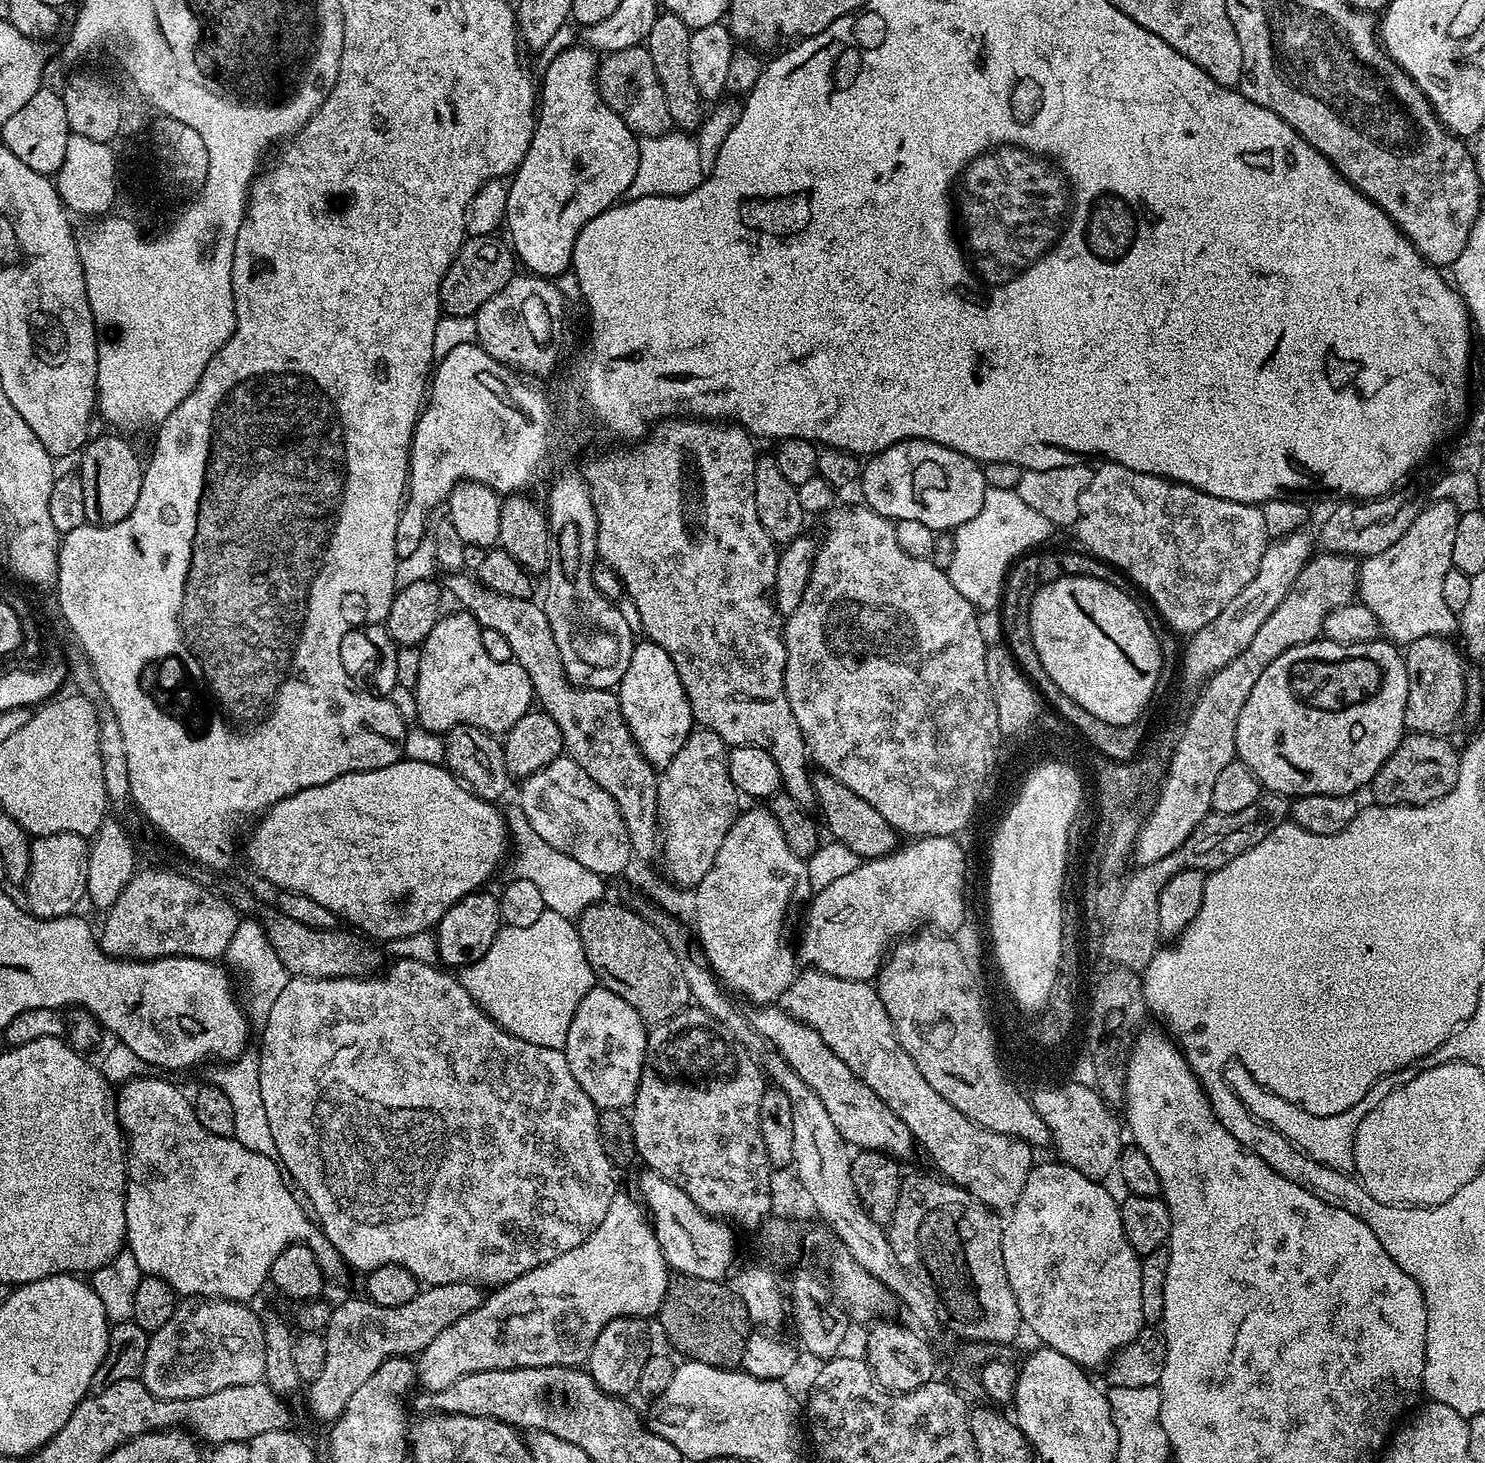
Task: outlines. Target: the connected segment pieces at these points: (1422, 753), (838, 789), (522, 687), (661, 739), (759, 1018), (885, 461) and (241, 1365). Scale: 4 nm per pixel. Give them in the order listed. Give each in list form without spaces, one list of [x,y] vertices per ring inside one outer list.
[[[1408,732],[1401,740],[1398,750],[1386,758],[1382,770],[1372,779],[1370,793],[1378,804],[1429,804],[1447,796],[1458,782],[1460,752],[1444,736],[1431,736],[1421,732]]]
[[[817,771],[812,778],[814,786],[814,794],[816,795],[815,807],[820,808],[820,812],[824,815],[823,827],[828,827],[828,832],[835,843],[846,846],[846,850],[854,850],[854,854],[860,857],[861,861],[877,860],[883,856],[891,856],[897,851],[898,833],[894,826],[890,826],[890,822],[886,822],[886,818],[882,818],[882,814],[878,814],[878,810],[874,810],[874,806],[870,806],[870,802],[866,802],[863,798],[858,798],[858,794],[854,794],[854,790],[850,790],[850,786],[842,786],[842,782],[838,782],[828,772]]]
[[[447,614],[441,615],[418,651],[416,716],[428,732],[447,734],[454,726],[469,724],[489,734],[506,734],[533,707],[532,683],[526,670],[515,662],[468,664],[468,640],[448,640]]]
[[[644,638],[640,641],[632,649],[630,666],[626,666],[626,674],[622,674],[618,685],[620,709],[638,750],[642,750],[653,768],[663,770],[674,754],[682,750],[686,738],[694,731],[694,721],[686,690],[682,690],[670,654],[652,640]]]
[[[756,1006],[751,1009],[750,1023],[757,1037],[769,1040],[775,1051],[787,1061],[788,1065],[796,1071],[798,1076],[822,1098],[822,1106],[826,1106],[826,1114],[834,1122],[838,1134],[849,1146],[856,1150],[866,1152],[885,1152],[887,1156],[893,1156],[896,1160],[904,1162],[912,1151],[917,1151],[916,1139],[910,1134],[906,1122],[822,1042],[822,1038],[810,1026],[806,1026],[801,1020],[789,1016],[787,1011],[780,1006]]]
[[[903,440],[863,465],[858,489],[864,495],[863,503],[893,522],[909,520],[936,532],[954,530],[978,510],[989,486],[984,481],[983,467],[958,450],[950,450],[929,440]]]
[[[184,1298],[177,1303],[176,1313],[156,1332],[151,1333],[146,1346],[146,1358],[144,1359],[144,1369],[140,1371],[139,1379],[144,1381],[146,1390],[154,1394],[157,1400],[189,1400],[210,1394],[214,1390],[222,1390],[226,1386],[242,1386],[243,1384],[259,1384],[264,1380],[264,1330],[262,1320],[259,1315],[248,1309],[249,1305],[235,1300],[214,1300],[211,1298]]]

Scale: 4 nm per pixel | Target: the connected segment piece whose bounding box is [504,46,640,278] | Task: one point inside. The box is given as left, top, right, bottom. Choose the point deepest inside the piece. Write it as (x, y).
(582, 157)

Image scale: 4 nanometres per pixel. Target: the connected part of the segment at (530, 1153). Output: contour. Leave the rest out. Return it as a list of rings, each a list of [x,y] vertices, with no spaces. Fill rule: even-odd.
[[[396,960],[387,968],[388,965],[379,974],[366,977],[292,978],[275,999],[266,1028],[259,1037],[258,1082],[262,1106],[266,1106],[266,1122],[270,1122],[270,1138],[274,1138],[283,1171],[302,1196],[304,1191],[303,1199],[310,1208],[312,1203],[311,1211],[326,1238],[330,1238],[334,1250],[338,1250],[345,1265],[352,1267],[353,1264],[364,1274],[378,1266],[397,1264],[410,1270],[410,1274],[424,1286],[469,1282],[477,1286],[499,1286],[586,1242],[605,1218],[618,1185],[612,1177],[614,1165],[606,1158],[606,1150],[602,1150],[598,1138],[596,1104],[586,1090],[578,1086],[574,1074],[570,1074],[563,1051],[522,1042],[514,1038],[514,1034],[499,1028],[476,1005],[474,998],[466,994],[459,979],[435,963]]]

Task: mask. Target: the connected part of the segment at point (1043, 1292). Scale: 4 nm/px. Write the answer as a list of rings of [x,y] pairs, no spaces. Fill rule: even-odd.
[[[1063,1162],[1056,1164],[1037,1163],[1026,1178],[1026,1186],[1022,1186],[1022,1194],[1018,1202],[1010,1210],[1012,1216],[1004,1224],[1002,1234],[1002,1262],[1006,1266],[1006,1278],[1010,1278],[1010,1290],[1014,1290],[1014,1298],[1018,1302],[1020,1319],[1023,1327],[1028,1328],[1040,1339],[1039,1343],[1046,1348],[1058,1350],[1058,1354],[1066,1354],[1074,1363],[1085,1370],[1103,1369],[1108,1361],[1116,1355],[1117,1350],[1136,1340],[1136,1335],[1146,1327],[1142,1318],[1142,1270],[1141,1257],[1130,1246],[1126,1238],[1126,1230],[1122,1230],[1122,1214],[1117,1197],[1112,1197],[1100,1180],[1092,1180],[1086,1174],[1074,1170]]]

